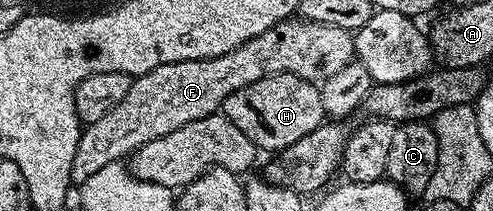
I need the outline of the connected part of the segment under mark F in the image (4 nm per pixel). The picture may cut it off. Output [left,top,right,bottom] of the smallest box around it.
[71,16,354,184]

